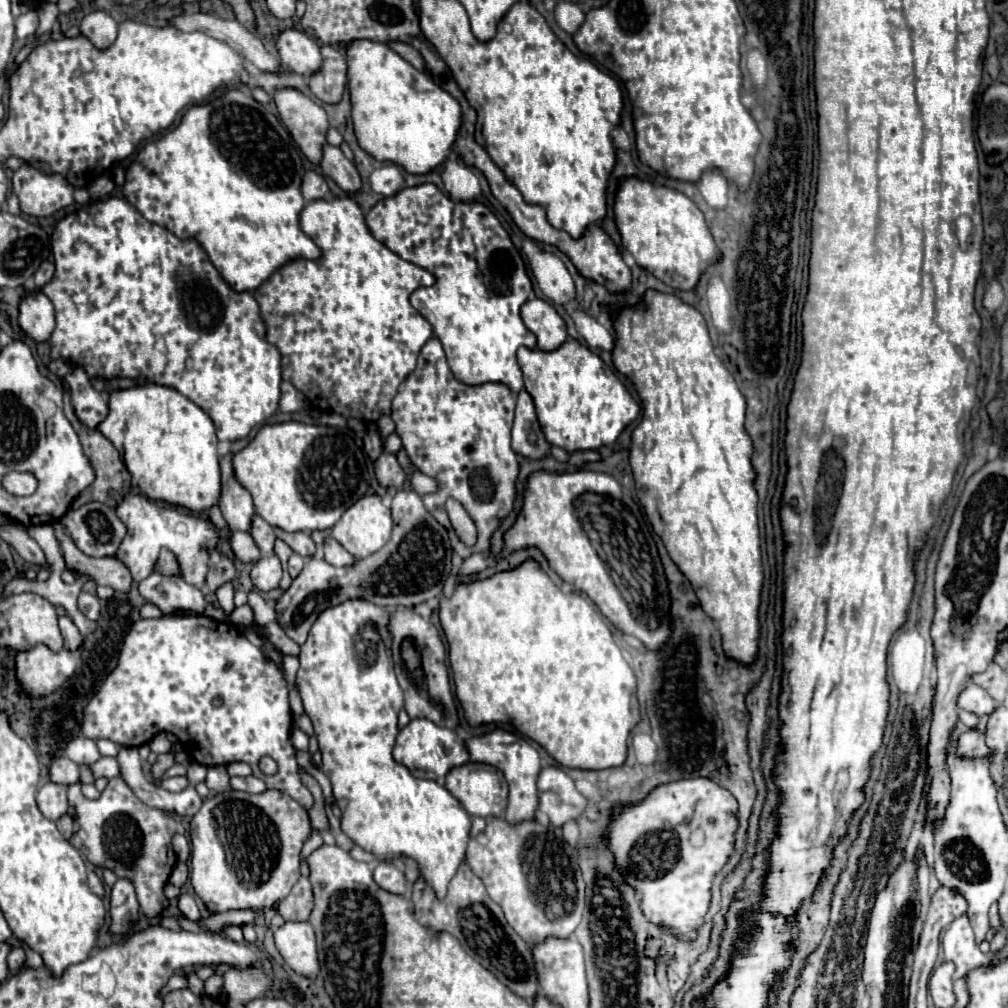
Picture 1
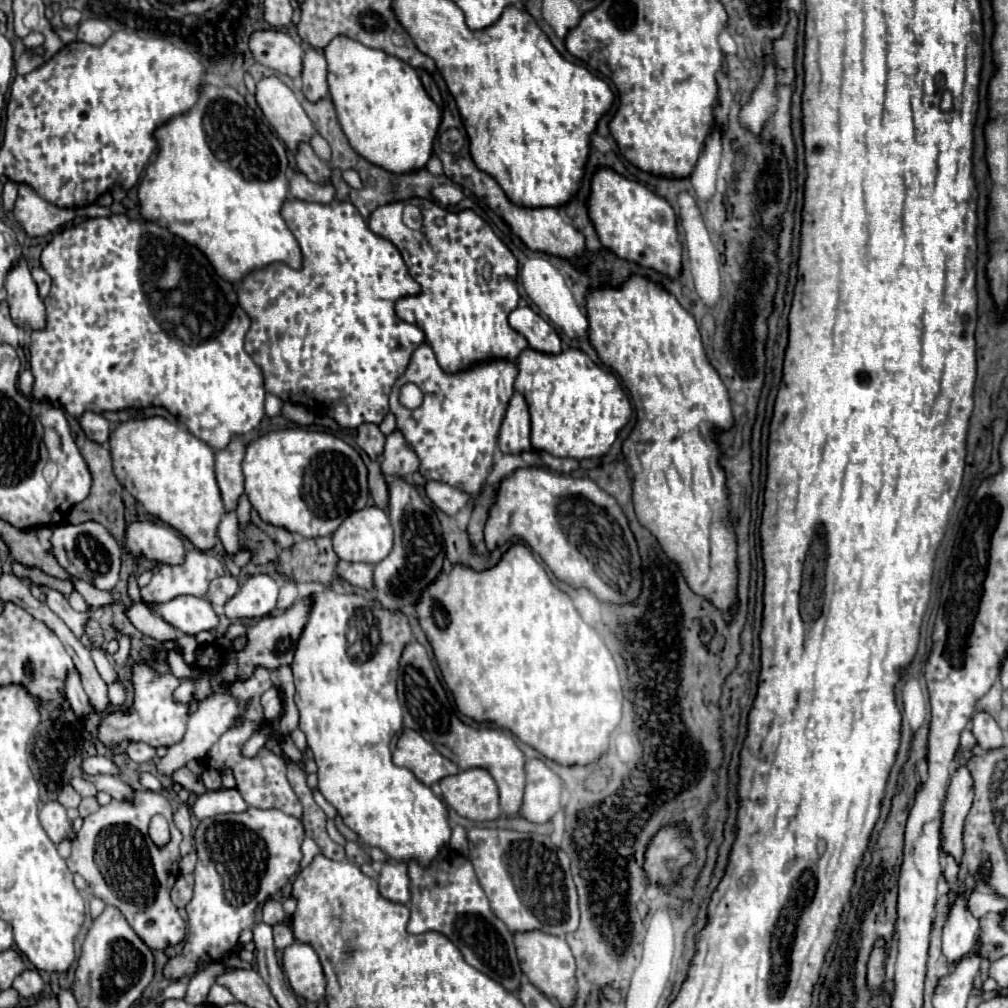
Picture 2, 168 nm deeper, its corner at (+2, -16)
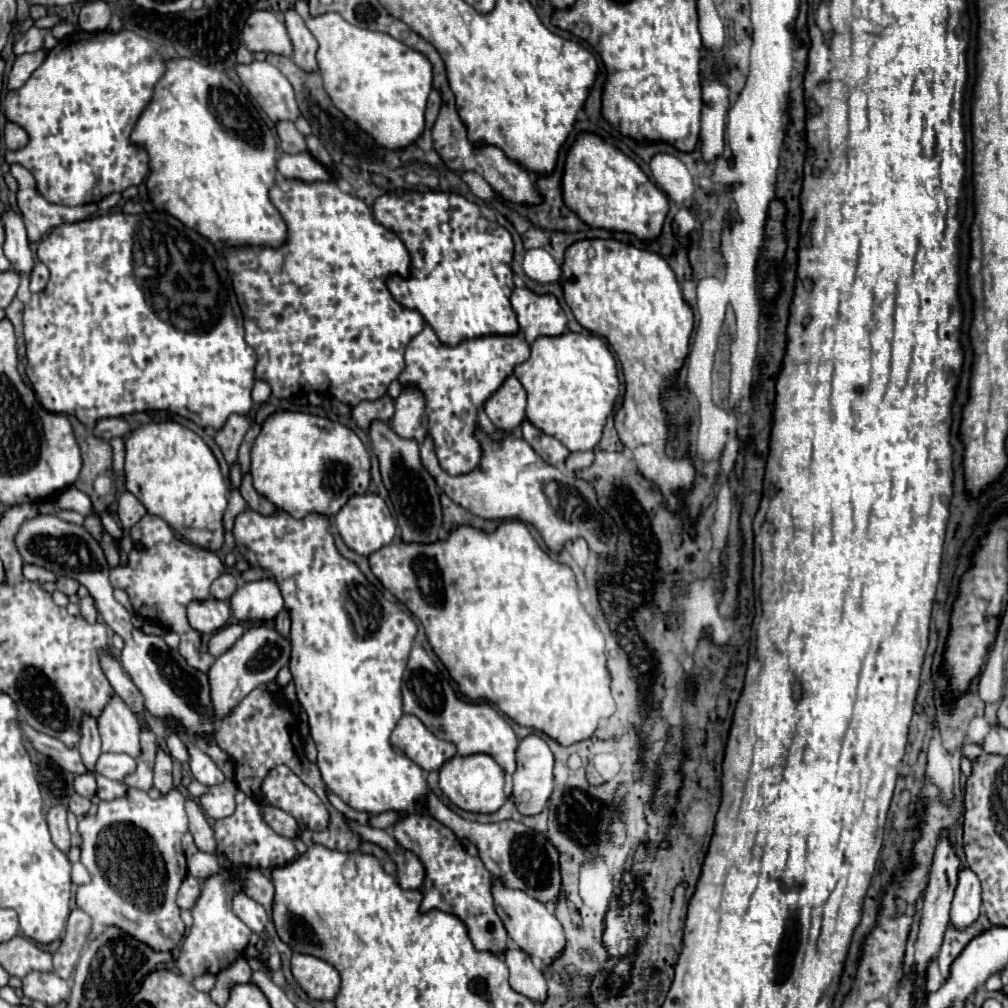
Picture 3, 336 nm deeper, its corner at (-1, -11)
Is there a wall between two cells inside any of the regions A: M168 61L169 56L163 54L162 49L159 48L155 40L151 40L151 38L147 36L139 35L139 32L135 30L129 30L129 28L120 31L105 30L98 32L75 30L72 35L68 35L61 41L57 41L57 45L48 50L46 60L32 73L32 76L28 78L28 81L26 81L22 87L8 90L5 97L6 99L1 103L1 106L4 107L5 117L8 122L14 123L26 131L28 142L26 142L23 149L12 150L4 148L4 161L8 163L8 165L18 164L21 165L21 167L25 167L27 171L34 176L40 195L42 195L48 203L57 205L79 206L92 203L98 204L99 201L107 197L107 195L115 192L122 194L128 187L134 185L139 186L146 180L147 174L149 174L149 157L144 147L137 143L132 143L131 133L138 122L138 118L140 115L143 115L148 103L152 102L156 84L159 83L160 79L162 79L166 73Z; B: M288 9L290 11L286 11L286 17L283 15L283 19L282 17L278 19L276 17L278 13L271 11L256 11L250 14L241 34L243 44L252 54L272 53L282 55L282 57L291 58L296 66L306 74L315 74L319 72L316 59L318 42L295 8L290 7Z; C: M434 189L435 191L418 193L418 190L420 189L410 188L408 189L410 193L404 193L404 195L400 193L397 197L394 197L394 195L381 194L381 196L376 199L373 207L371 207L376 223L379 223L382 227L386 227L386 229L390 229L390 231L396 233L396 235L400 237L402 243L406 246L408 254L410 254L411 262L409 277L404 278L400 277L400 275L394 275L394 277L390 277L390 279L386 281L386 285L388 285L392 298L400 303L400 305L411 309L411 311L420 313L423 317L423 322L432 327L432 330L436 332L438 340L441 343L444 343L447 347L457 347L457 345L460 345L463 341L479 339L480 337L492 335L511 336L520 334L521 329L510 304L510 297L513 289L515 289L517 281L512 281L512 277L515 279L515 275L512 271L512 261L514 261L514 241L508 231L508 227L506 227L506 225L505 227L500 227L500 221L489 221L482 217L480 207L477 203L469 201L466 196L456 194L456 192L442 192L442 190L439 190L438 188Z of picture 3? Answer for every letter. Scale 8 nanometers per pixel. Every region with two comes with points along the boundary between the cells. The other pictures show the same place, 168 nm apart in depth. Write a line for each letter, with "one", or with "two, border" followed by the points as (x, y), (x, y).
A: one
B: two, border (283, 18), (291, 40), (291, 57)
C: one

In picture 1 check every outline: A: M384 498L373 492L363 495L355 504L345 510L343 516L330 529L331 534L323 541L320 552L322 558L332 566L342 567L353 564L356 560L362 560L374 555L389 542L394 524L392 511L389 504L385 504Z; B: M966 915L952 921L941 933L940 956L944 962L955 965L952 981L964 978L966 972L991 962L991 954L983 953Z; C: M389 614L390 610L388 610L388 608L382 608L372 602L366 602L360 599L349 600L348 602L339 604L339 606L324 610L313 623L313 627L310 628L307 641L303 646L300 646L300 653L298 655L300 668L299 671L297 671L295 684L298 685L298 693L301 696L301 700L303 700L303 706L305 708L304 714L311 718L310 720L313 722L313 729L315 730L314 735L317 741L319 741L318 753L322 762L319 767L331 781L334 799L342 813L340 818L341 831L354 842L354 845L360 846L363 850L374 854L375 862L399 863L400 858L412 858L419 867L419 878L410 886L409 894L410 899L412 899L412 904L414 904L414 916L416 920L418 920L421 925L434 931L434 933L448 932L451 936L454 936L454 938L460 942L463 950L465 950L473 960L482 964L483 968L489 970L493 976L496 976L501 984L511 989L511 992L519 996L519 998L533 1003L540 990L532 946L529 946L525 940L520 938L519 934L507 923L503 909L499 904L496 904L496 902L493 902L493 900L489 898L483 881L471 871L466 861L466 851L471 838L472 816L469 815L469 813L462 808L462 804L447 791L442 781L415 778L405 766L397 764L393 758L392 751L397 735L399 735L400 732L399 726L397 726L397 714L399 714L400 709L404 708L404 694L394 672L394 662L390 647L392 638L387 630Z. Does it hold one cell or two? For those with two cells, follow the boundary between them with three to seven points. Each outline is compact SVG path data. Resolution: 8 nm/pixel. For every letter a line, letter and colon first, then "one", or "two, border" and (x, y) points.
A: two, border (330, 536), (334, 537), (356, 559)
B: one
C: two, border (465, 861), (459, 865), (448, 883), (442, 899), (438, 899), (419, 877)

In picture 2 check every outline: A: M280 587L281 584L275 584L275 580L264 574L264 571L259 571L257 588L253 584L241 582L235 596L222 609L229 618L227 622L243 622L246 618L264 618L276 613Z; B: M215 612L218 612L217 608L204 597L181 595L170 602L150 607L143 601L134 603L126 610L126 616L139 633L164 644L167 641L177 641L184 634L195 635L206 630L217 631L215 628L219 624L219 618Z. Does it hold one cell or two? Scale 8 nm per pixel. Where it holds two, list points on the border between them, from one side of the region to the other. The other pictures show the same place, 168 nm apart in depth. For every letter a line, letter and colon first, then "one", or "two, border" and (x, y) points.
A: one
B: two, border (149, 609), (167, 621), (184, 633)

